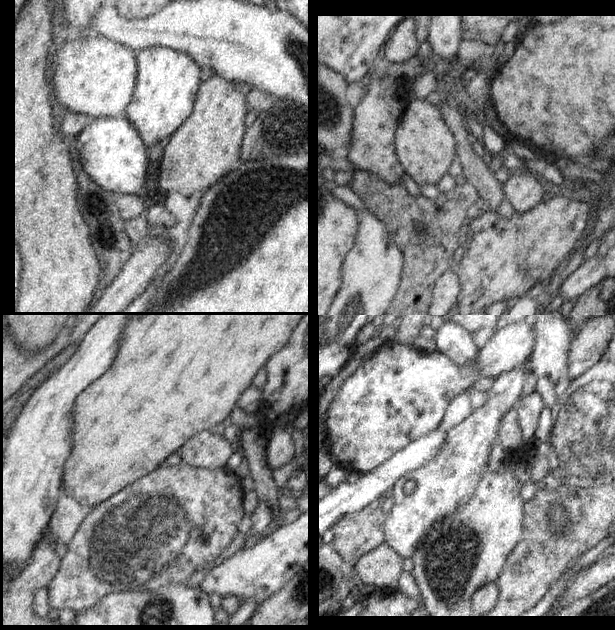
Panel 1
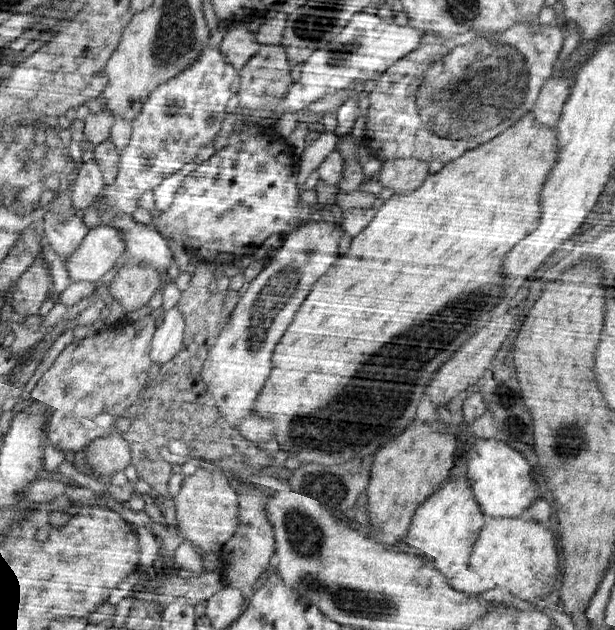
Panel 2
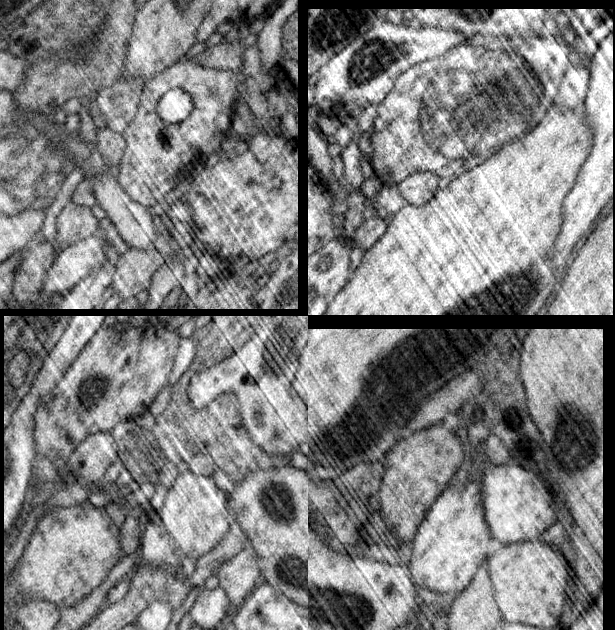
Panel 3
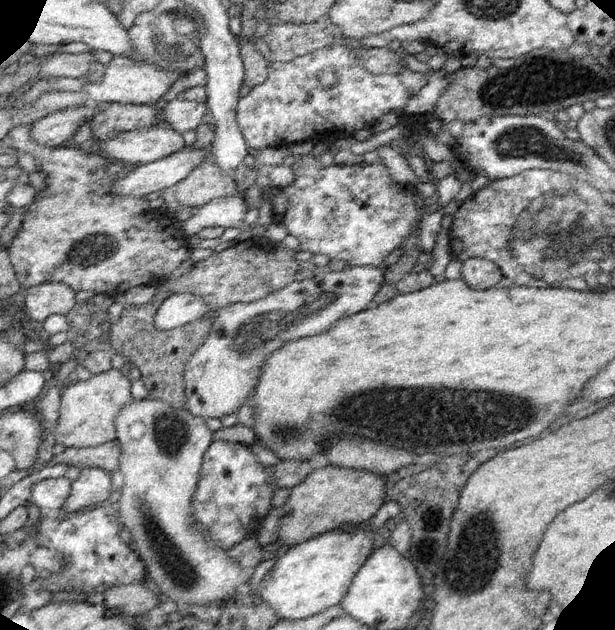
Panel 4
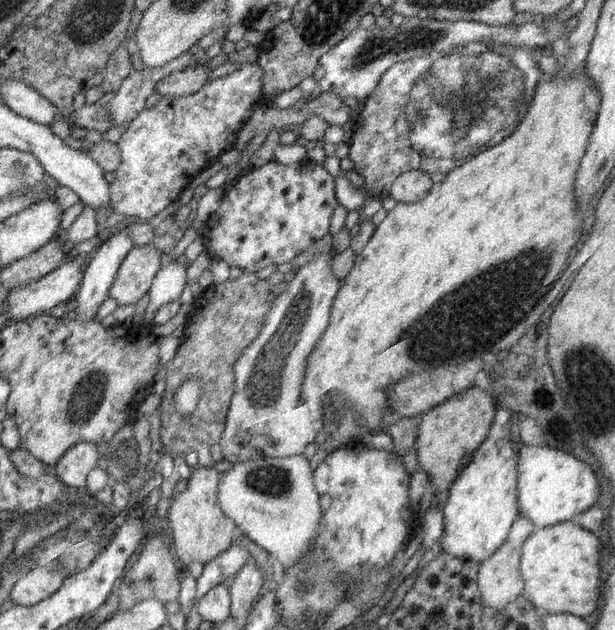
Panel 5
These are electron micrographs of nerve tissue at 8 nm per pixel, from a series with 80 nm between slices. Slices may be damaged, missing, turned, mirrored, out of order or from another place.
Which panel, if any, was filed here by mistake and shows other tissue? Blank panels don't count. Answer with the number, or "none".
none

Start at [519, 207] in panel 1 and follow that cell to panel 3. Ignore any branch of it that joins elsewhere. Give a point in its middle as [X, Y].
[88, 462]

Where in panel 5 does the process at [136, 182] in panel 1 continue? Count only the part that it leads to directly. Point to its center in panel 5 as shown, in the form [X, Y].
[552, 487]

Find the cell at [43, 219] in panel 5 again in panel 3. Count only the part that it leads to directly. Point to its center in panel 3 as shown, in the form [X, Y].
[5, 236]

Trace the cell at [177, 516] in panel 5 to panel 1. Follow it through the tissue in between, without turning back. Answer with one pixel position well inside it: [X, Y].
[425, 148]

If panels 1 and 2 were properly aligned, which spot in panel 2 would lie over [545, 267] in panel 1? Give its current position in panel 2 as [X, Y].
[63, 362]

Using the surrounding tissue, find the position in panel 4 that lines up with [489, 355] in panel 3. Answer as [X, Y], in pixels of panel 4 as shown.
[448, 452]

